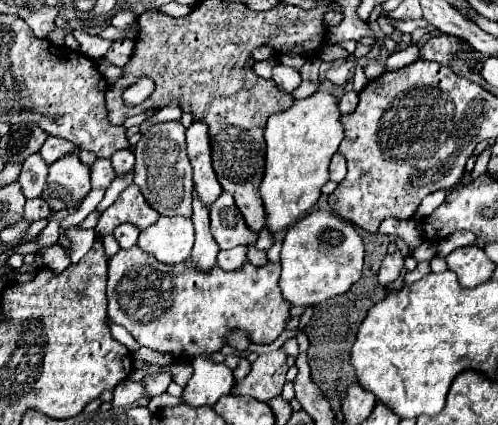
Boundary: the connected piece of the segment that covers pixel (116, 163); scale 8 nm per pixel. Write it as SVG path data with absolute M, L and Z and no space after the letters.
M122 149L116 151L112 157L112 167L116 171L116 175L126 175L134 169L134 153L130 149Z

